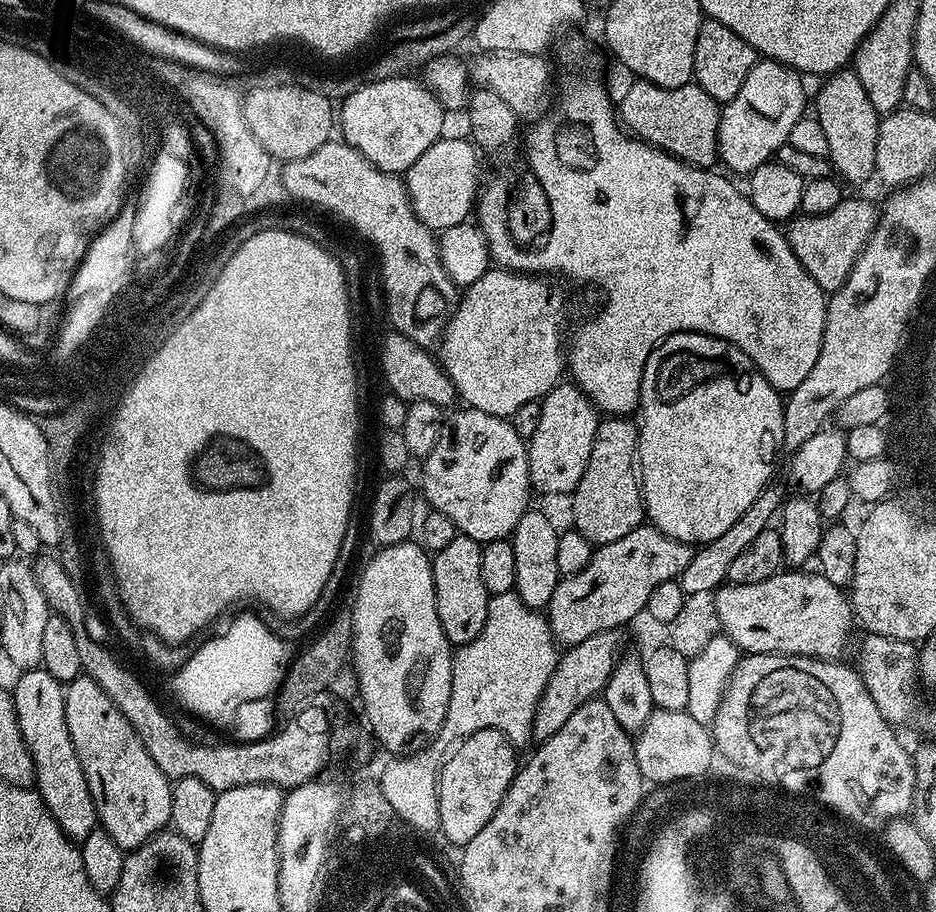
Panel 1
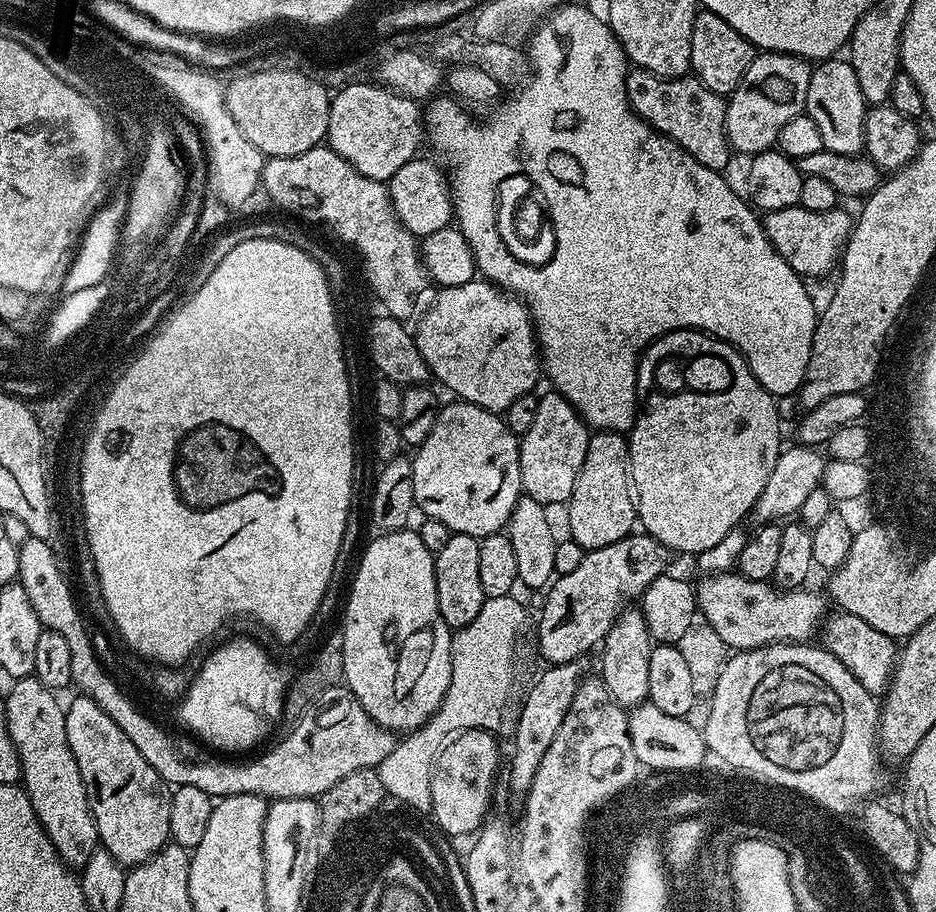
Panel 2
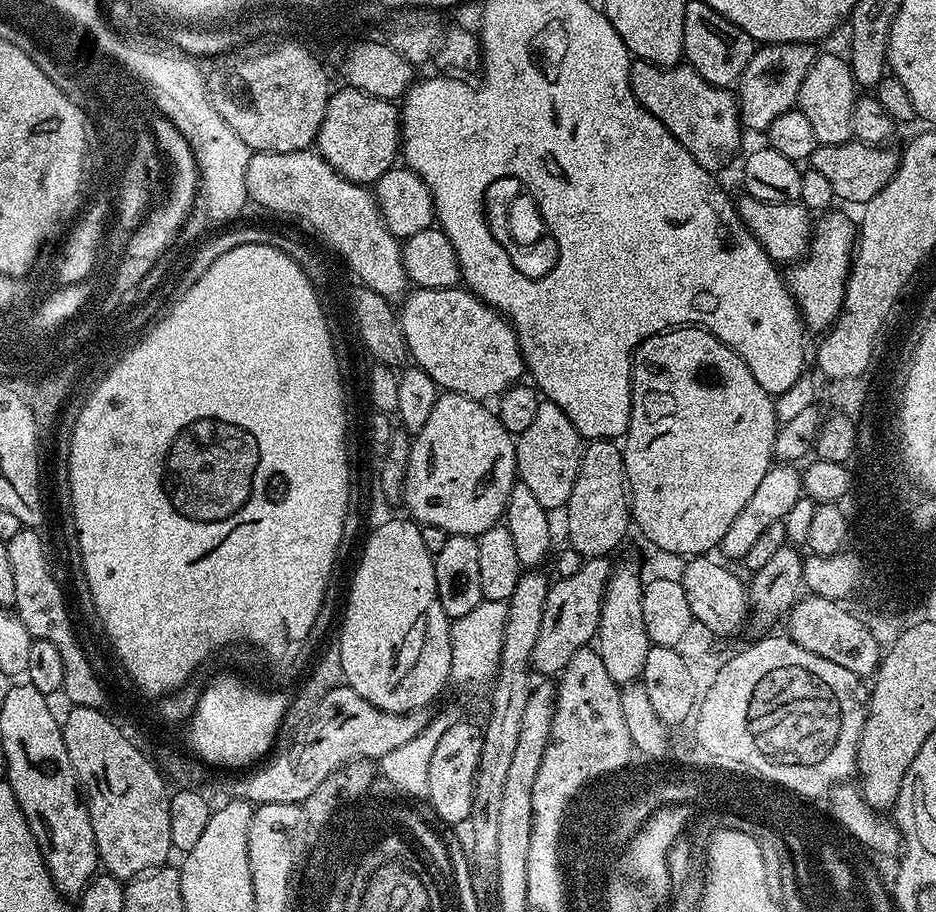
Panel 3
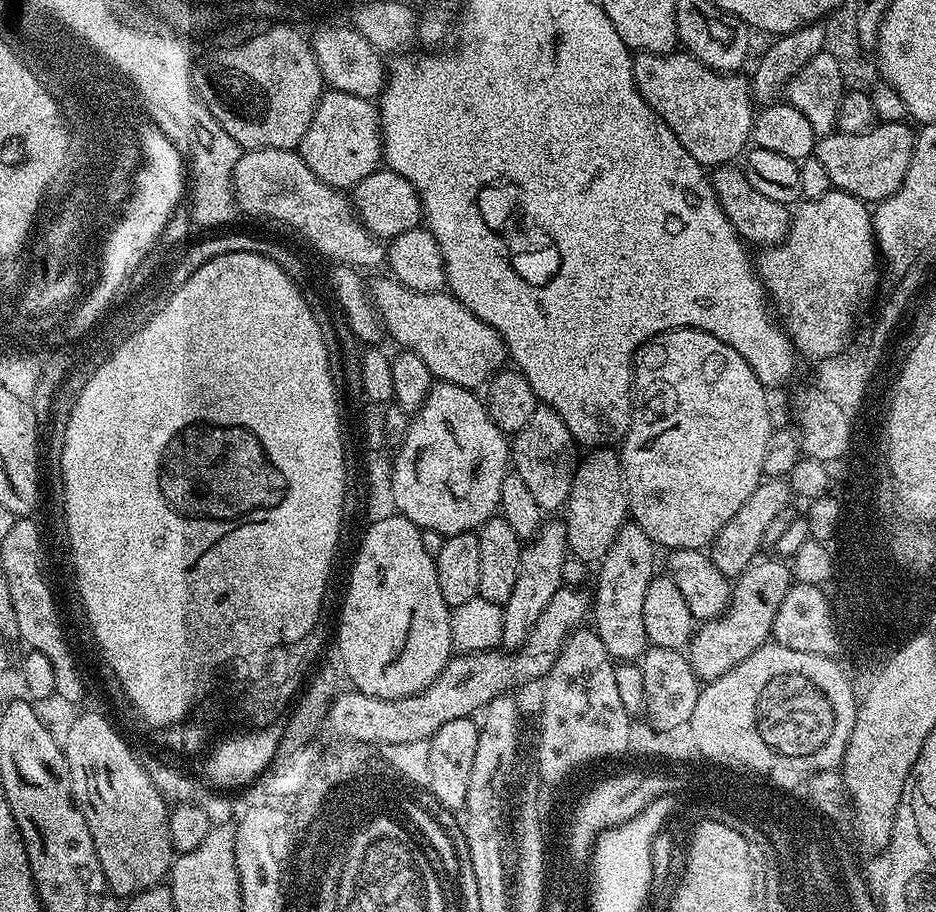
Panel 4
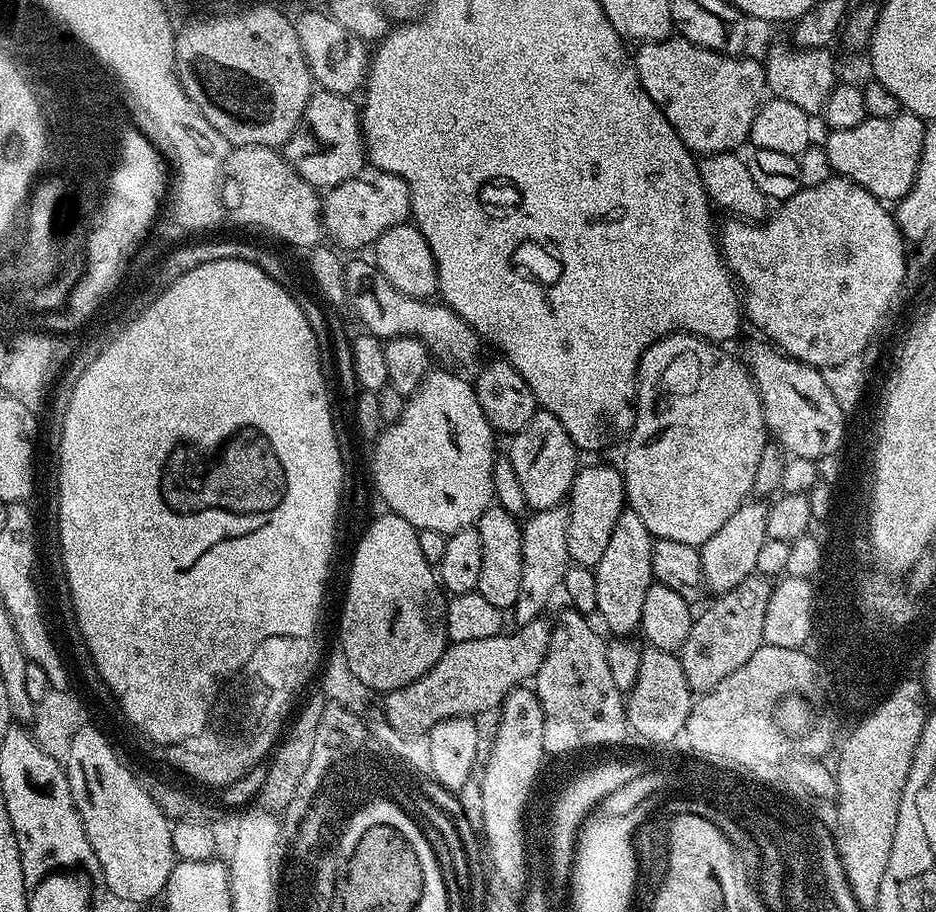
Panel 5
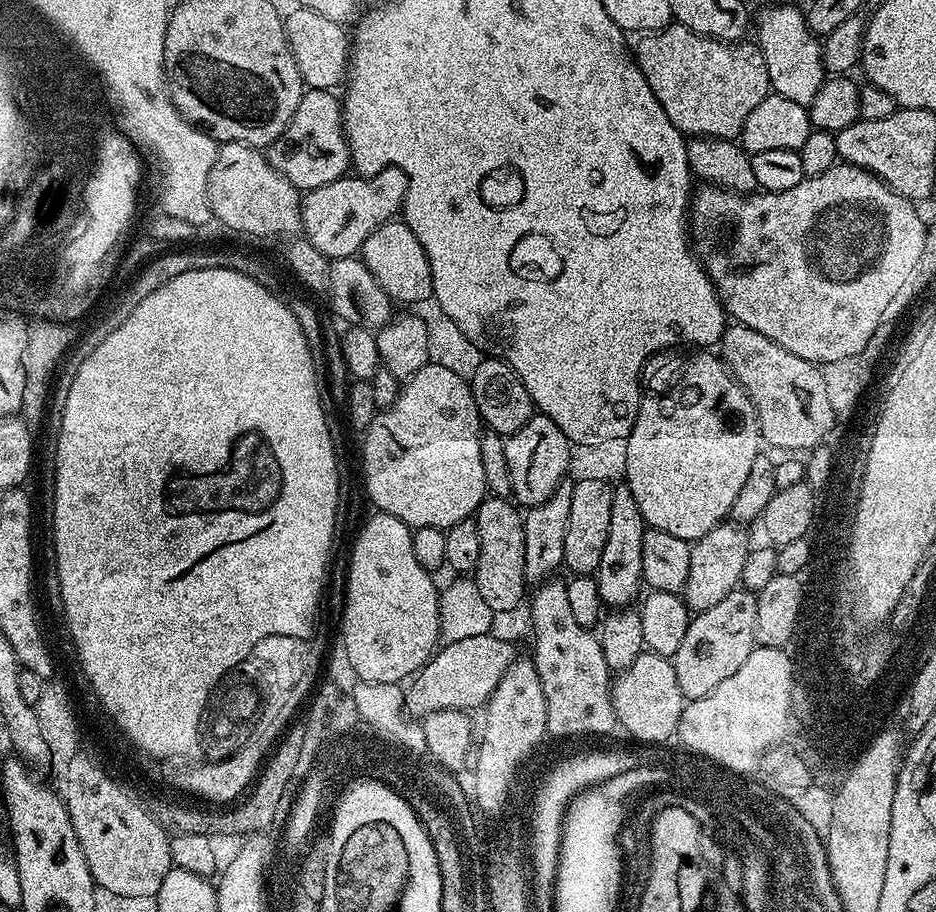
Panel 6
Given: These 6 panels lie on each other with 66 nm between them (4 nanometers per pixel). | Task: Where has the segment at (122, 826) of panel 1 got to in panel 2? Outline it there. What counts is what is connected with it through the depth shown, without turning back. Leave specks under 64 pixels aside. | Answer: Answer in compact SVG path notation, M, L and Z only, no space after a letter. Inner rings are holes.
M76 694L72 701L67 701L64 709L66 722L66 742L70 742L70 754L74 754L74 762L78 762L78 770L82 774L82 782L86 786L88 801L92 807L92 817L100 835L99 843L109 852L119 864L135 866L146 862L156 855L159 848L169 843L170 830L170 795L169 785L164 779L138 754L138 746L122 734L118 722L98 706L89 696Z

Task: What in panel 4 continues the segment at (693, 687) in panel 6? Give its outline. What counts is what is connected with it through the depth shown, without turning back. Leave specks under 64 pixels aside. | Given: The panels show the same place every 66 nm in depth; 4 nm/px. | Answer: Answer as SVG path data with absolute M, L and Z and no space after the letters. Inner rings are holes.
M764 559L753 560L743 574L735 577L732 601L728 603L727 610L713 620L703 621L693 632L686 655L701 681L716 680L722 674L734 670L738 662L750 658L754 650L769 643L778 606L782 606L782 598L786 598L792 588L794 577L791 567L783 559Z

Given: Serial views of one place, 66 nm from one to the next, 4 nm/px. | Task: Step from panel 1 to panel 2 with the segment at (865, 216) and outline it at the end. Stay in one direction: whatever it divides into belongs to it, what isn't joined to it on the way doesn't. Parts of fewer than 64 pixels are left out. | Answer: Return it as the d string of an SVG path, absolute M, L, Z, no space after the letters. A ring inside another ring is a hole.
M797 206L766 212L762 216L764 233L770 238L774 250L778 250L778 254L782 254L786 262L790 262L790 266L799 276L805 278L824 276L832 267L832 271L837 267L844 246L852 235L853 217L851 215L848 217L842 208L837 206L831 208L829 212L815 212Z

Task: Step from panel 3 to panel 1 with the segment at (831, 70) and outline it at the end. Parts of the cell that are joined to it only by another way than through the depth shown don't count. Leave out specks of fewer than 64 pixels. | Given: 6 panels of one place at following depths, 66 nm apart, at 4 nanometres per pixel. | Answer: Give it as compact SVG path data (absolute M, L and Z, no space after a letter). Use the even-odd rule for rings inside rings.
M855 70L831 73L821 84L824 85L816 92L814 115L826 134L826 142L830 146L827 159L835 175L841 181L849 180L852 184L860 184L868 179L871 181L876 170L874 149L878 146L881 113L874 110L866 89L862 87L862 82L858 82Z

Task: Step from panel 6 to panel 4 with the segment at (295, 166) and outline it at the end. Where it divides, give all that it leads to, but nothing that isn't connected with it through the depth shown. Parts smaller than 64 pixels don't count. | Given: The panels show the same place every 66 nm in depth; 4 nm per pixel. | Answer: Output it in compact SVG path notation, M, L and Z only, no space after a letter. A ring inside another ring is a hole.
M325 91L320 98L314 118L310 118L310 126L306 134L302 134L298 145L301 158L314 170L314 174L322 182L337 190L351 190L362 178L374 174L382 164L382 141L380 138L380 114L377 105L366 98L358 98L358 94Z

